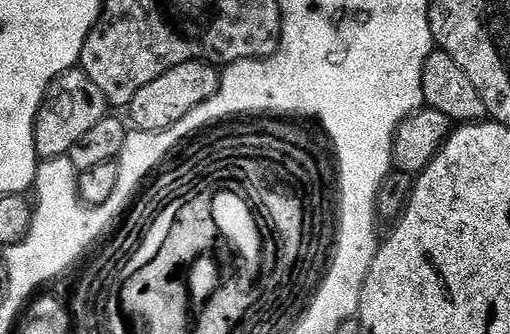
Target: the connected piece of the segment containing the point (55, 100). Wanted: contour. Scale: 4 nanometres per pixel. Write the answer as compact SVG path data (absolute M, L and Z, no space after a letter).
M75 67L63 72L48 87L48 92L44 95L44 101L36 115L34 142L37 157L41 161L53 160L59 156L67 157L74 142L79 142L89 130L98 126L98 122L102 122L109 112L108 99L104 97L102 90L98 90L98 86L94 86L94 82L90 82L90 78L83 70Z

